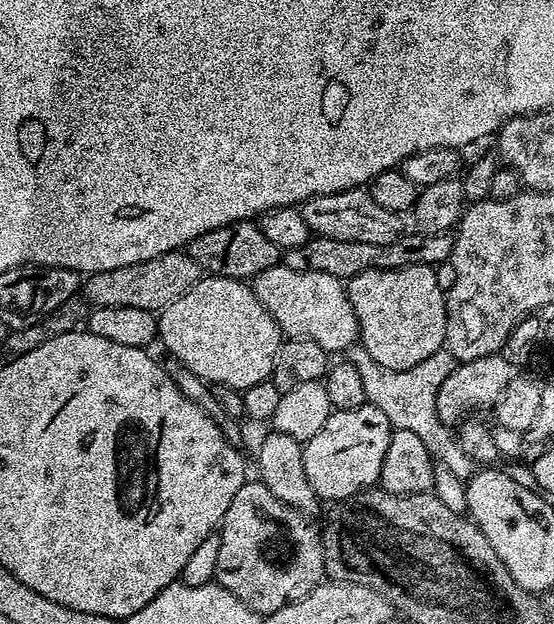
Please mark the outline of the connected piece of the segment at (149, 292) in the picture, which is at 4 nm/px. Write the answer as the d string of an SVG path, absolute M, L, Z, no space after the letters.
M187 253L162 254L141 264L129 264L125 268L86 275L85 297L92 307L145 308L158 312L173 304L173 300L185 296L185 292L189 292L189 288L193 288L200 277L199 266Z

